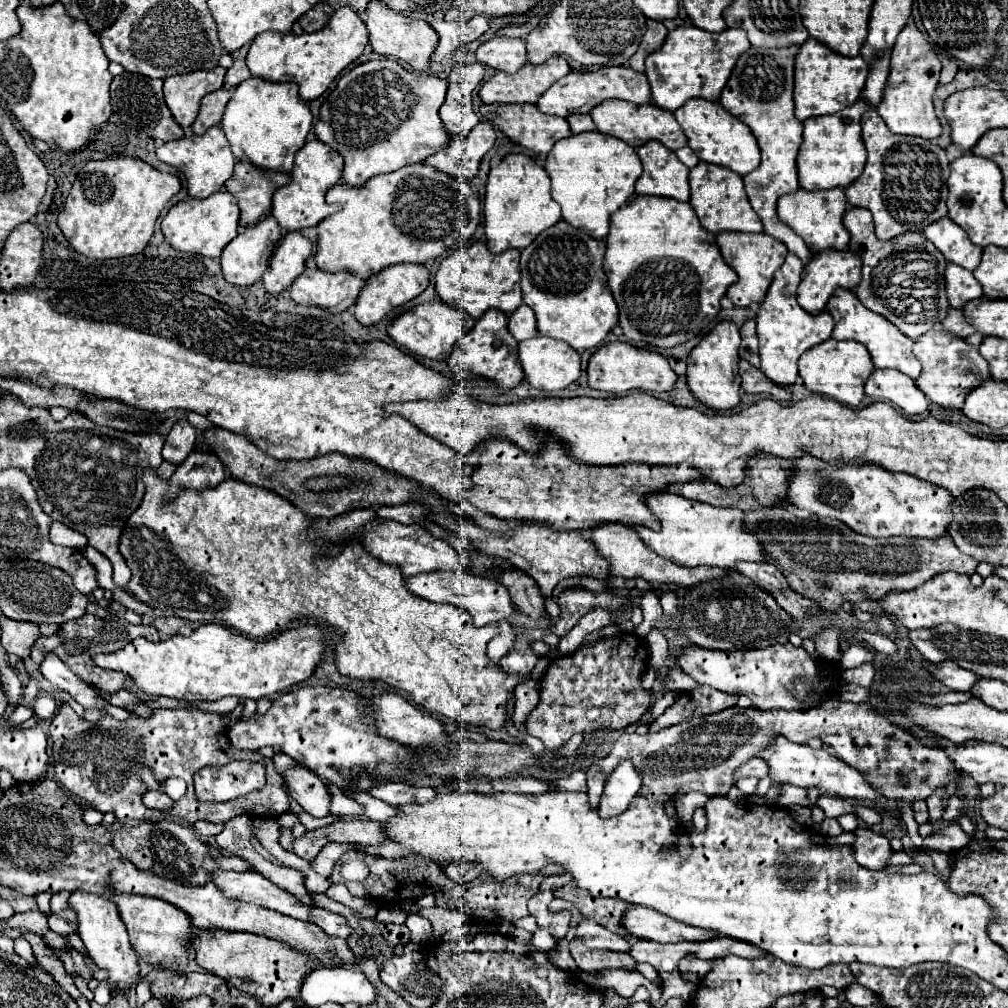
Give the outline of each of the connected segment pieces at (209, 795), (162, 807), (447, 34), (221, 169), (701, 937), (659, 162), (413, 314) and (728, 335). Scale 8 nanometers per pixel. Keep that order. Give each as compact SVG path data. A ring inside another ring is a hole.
M230 762L226 766L208 766L194 776L198 800L226 802L264 786L264 766L260 762Z
M148 790L142 801L146 807L159 811L167 811L174 804L174 800L170 800L162 790Z
M478 14L468 22L446 22L438 20L432 24L432 28L440 34L438 48L434 50L436 56L446 56L458 48L462 48L468 42L478 40L488 30L488 18Z
M212 126L202 136L190 136L190 138L166 142L156 150L156 154L158 154L160 162L174 166L176 170L180 170L186 176L188 194L192 198L208 198L210 194L218 192L224 186L224 182L232 176L234 164L236 164L230 144L220 126Z
M630 906L626 914L622 914L622 926L628 930L630 936L646 938L654 942L704 942L716 938L716 934L694 928L682 922L676 922L656 910L648 910L644 906Z
M646 142L638 150L644 172L636 182L636 194L662 196L688 202L688 168L676 158L674 152L658 142Z
M428 302L396 318L388 326L388 334L400 348L408 350L414 356L422 356L430 360L448 360L458 340L468 330L472 330L472 326L474 326L474 318L470 318L470 314L466 314L464 310L454 310L452 306L446 306L442 302Z
M732 322L718 324L688 356L688 388L704 406L714 410L732 410L740 404L740 374L738 374L740 332Z

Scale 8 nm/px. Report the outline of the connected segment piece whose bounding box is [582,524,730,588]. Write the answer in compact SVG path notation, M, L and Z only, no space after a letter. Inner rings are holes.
M604 524L604 526L596 526L592 530L584 530L582 532L584 538L588 538L590 542L596 544L598 552L608 558L610 562L610 574L620 576L620 578L646 578L650 584L658 584L658 586L694 586L698 582L704 580L714 580L714 578L724 578L730 574L730 570L722 570L722 568L706 568L706 566L678 566L676 562L670 562L666 558L658 558L658 554L654 554L644 542L642 538L638 538L638 534L634 534L632 528L626 528L622 524Z

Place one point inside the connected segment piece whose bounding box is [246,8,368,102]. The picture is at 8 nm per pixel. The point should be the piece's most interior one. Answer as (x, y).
(312, 61)

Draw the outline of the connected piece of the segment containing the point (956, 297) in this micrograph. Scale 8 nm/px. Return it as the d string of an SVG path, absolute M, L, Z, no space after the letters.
M948 264L946 268L946 294L952 308L962 308L966 302L974 298L982 298L982 286L972 276L970 270L960 268L956 264Z

